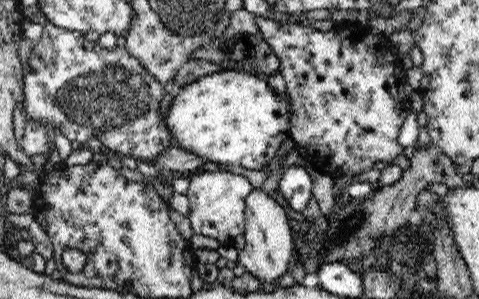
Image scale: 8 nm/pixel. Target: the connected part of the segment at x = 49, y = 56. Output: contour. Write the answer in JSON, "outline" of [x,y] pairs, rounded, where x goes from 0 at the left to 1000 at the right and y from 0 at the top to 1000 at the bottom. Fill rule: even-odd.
{"outline":[[[96,74],[90,80],[86,134],[58,187],[58,241],[50,247],[46,314],[56,398],[84,405],[104,445],[123,431],[157,488],[180,488],[186,465],[207,465],[213,485],[236,505],[319,542],[344,498],[363,485],[361,448],[353,441],[340,395],[347,368],[332,368],[332,344],[351,301],[349,281],[324,264],[263,157],[221,164],[209,157],[205,137],[180,130],[175,110],[144,104]]]}

